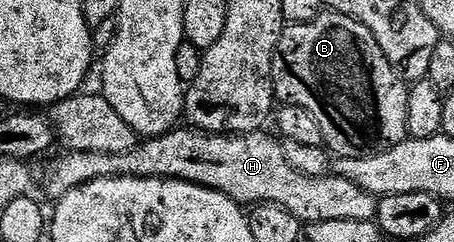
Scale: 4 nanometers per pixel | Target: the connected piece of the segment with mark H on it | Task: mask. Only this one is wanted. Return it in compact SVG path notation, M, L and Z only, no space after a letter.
M173 129L166 135L145 138L135 151L121 155L86 153L85 151L64 153L64 156L49 169L48 176L44 179L44 191L52 198L52 201L59 201L63 195L70 193L70 189L78 189L78 185L86 185L95 179L105 179L115 175L132 175L136 179L181 179L187 183L197 183L199 187L220 191L241 205L281 207L304 225L326 221L372 223L375 220L377 196L335 173L327 177L300 174L286 161L284 143L275 134L264 135L263 130L258 130L248 135L209 135L195 129L180 130Z

